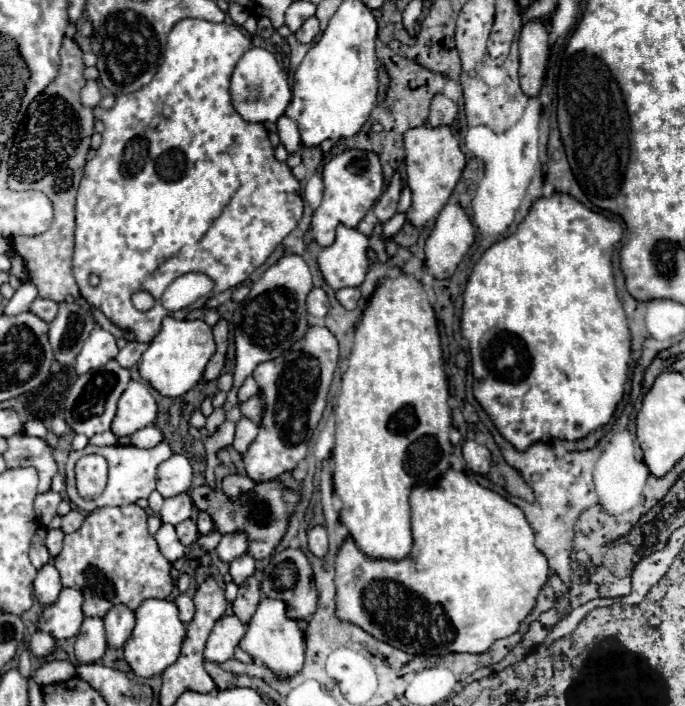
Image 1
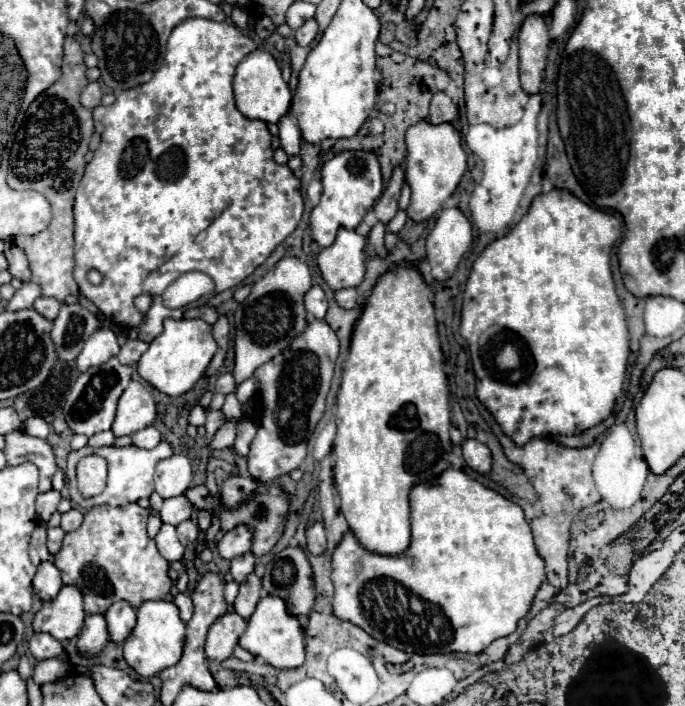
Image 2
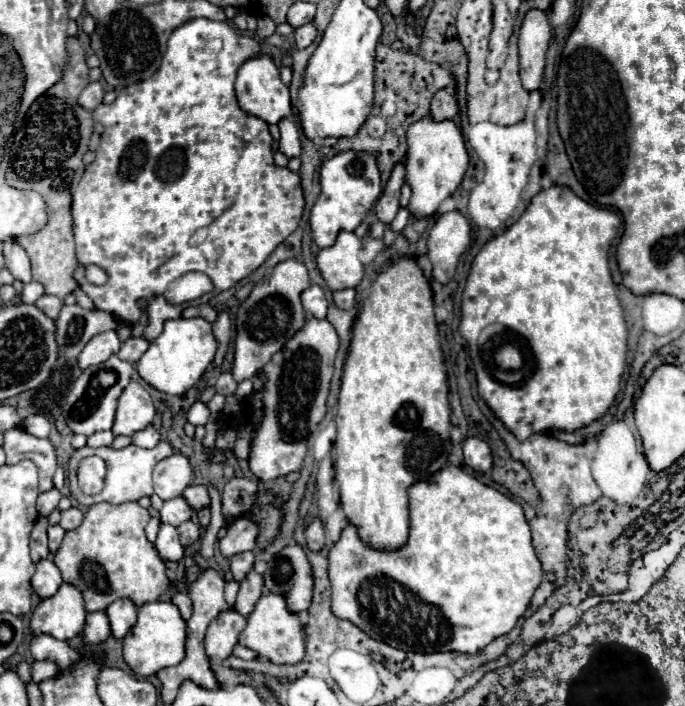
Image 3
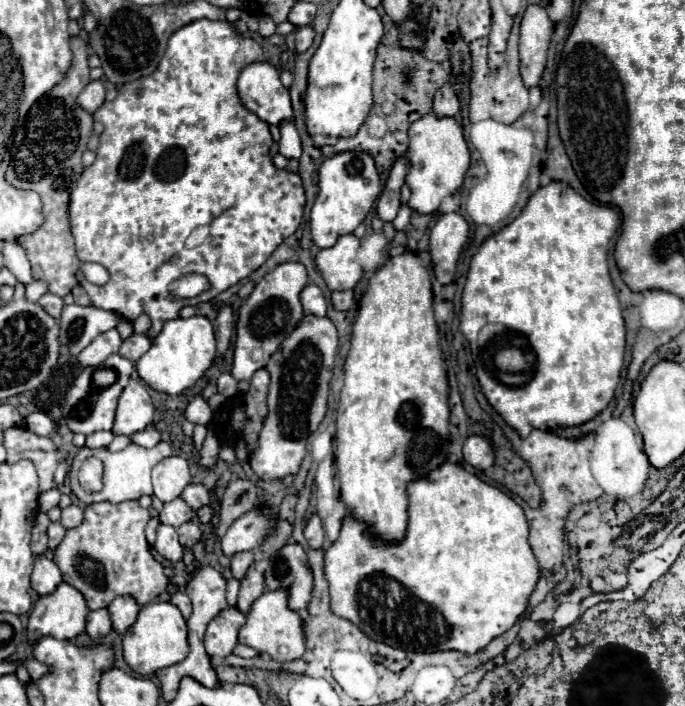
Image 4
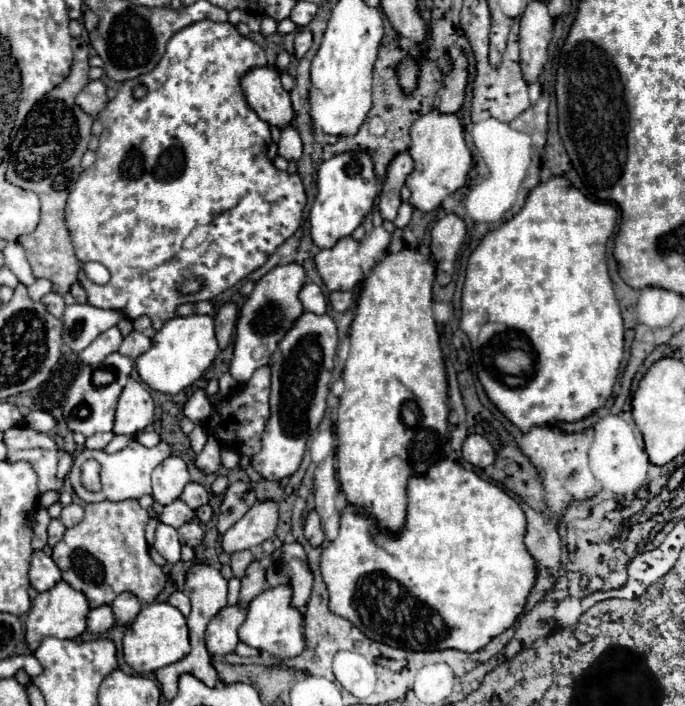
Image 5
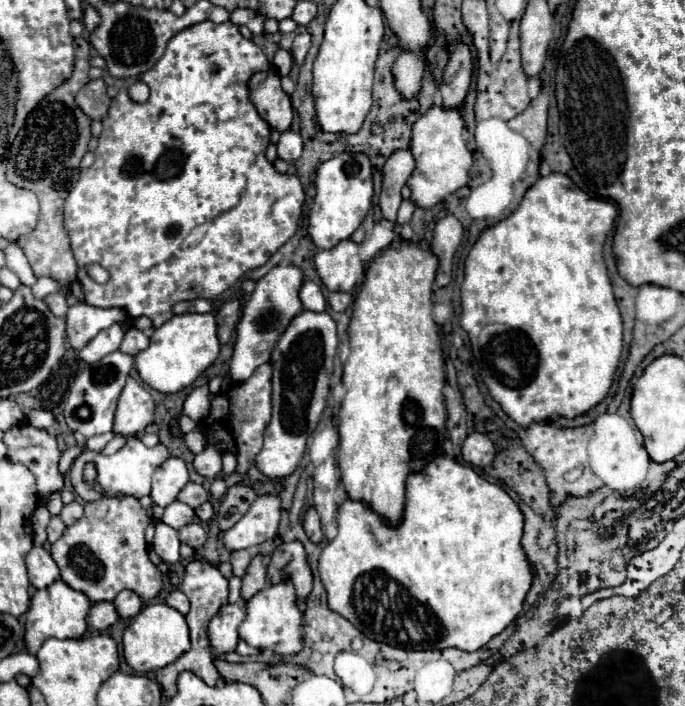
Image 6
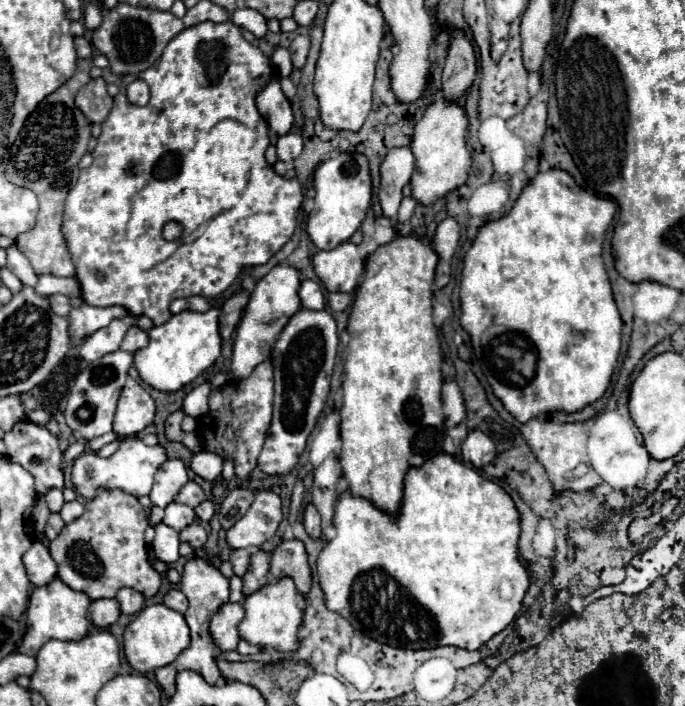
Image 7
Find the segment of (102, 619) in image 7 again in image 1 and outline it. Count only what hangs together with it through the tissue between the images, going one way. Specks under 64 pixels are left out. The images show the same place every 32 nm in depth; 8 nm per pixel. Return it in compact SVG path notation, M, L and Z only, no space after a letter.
M86 618L82 622L80 634L76 636L74 656L78 662L98 662L106 652L106 636L104 636L104 622L102 618Z

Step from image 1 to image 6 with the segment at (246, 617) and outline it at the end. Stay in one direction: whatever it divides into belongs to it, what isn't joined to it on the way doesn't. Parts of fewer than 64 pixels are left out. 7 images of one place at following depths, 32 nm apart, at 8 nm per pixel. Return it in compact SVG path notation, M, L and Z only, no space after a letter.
M254 556L244 578L242 578L242 600L250 600L256 592L264 590L268 586L268 576L266 576L266 566L262 562L262 556Z

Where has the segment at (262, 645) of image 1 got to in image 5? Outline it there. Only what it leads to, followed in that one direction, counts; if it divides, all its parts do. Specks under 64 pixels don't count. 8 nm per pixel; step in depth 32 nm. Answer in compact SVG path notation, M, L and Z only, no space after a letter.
M276 586L268 588L262 594L258 594L246 614L246 622L240 626L240 642L256 648L256 650L266 650L278 660L294 658L302 654L304 650L304 634L302 634L302 614L290 606L292 590L290 586Z

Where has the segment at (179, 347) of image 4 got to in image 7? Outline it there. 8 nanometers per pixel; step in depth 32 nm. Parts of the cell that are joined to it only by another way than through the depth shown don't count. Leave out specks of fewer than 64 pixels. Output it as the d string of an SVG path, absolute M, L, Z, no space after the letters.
M210 308L204 314L186 310L172 316L162 326L154 326L150 330L150 344L134 354L134 366L140 378L160 392L176 392L182 386L190 384L200 372L210 368L220 356L222 346L218 332L218 314L218 308Z

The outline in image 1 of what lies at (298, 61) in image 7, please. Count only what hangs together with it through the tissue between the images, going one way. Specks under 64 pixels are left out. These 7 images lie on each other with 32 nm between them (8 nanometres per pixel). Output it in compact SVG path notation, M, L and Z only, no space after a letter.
M310 16L302 28L296 32L296 38L302 42L302 44L308 44L314 40L314 36L318 34L318 18L316 16Z

